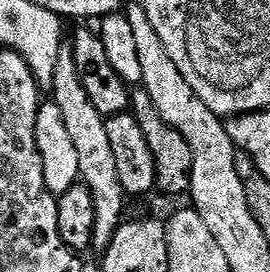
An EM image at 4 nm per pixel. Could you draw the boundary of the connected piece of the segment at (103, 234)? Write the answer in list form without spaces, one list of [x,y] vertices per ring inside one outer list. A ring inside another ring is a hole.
[[[63,44],[60,48],[51,90],[57,108],[61,108],[61,116],[65,116],[65,129],[69,131],[69,136],[77,151],[77,168],[82,185],[87,186],[93,196],[93,212],[95,213],[93,246],[96,251],[102,252],[107,249],[108,244],[125,221],[125,215],[123,215],[125,195],[121,188],[121,176],[117,176],[117,159],[113,157],[113,147],[109,144],[107,119],[101,112],[97,112],[97,108],[93,108],[85,87],[81,85],[81,76],[77,76],[77,64],[70,45]]]

